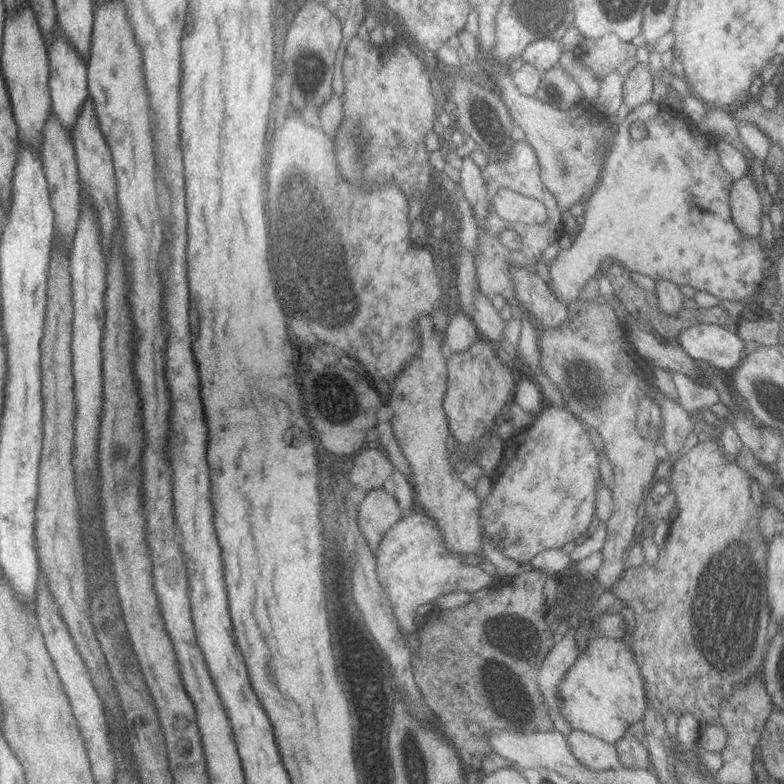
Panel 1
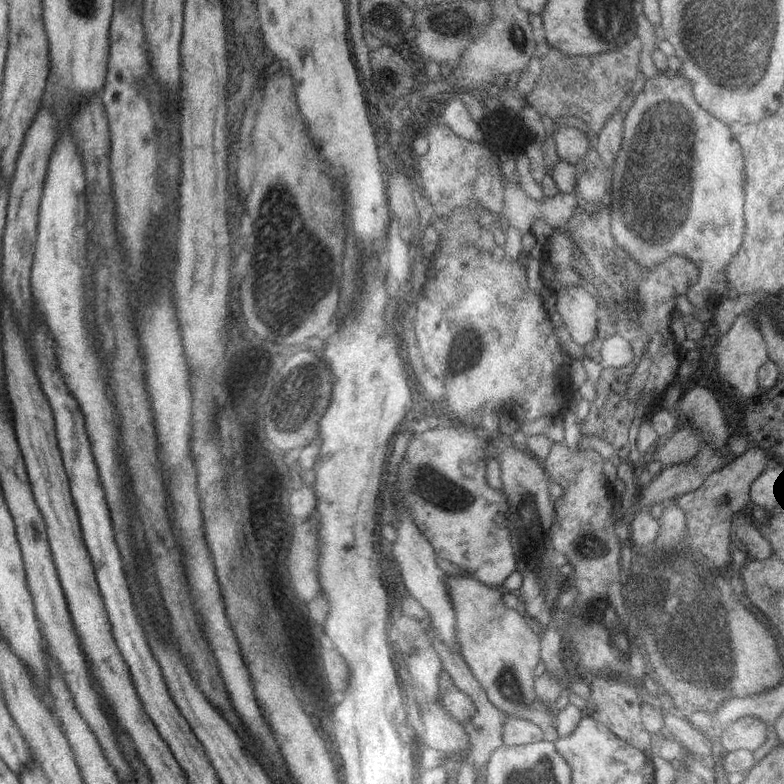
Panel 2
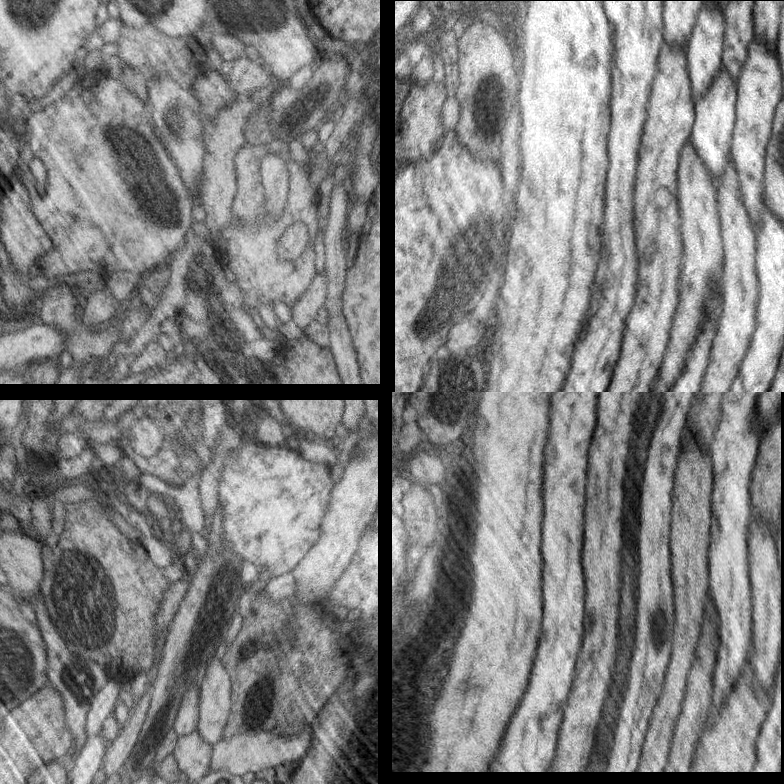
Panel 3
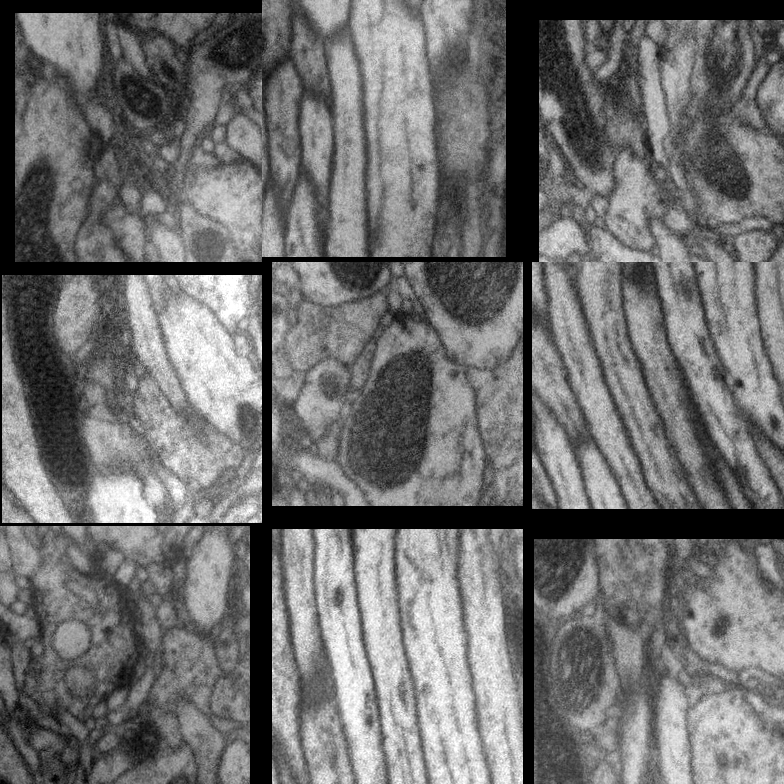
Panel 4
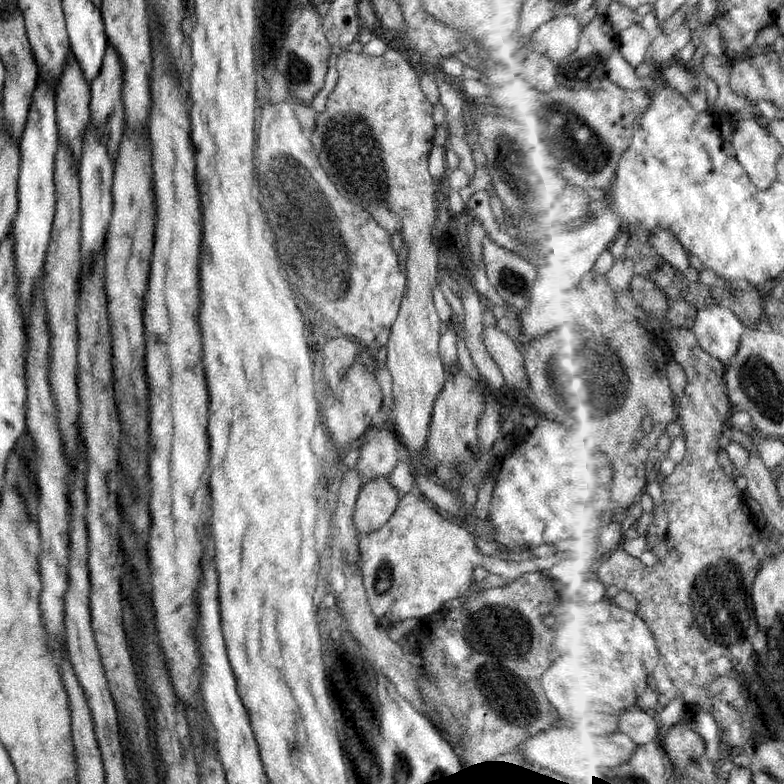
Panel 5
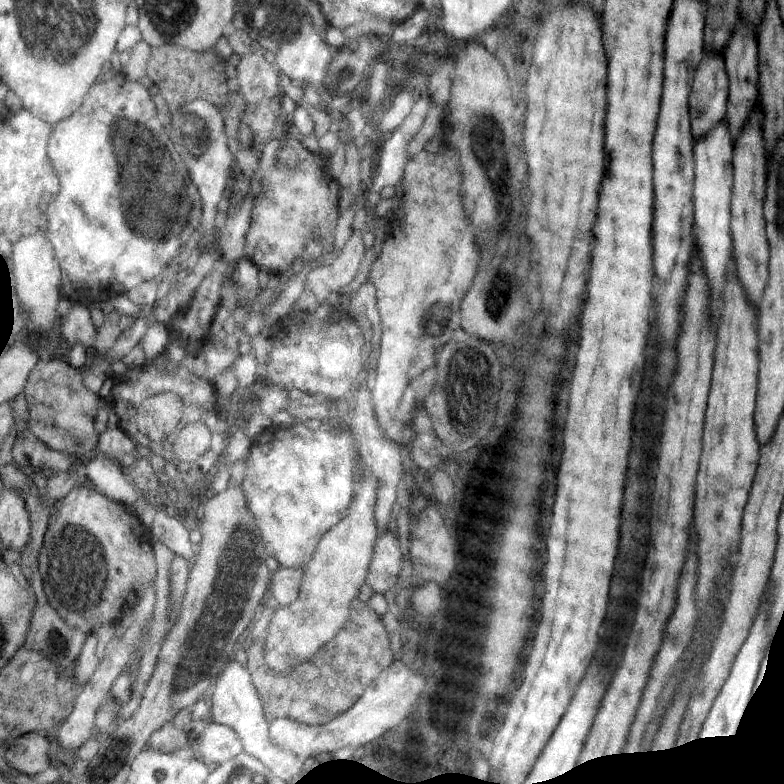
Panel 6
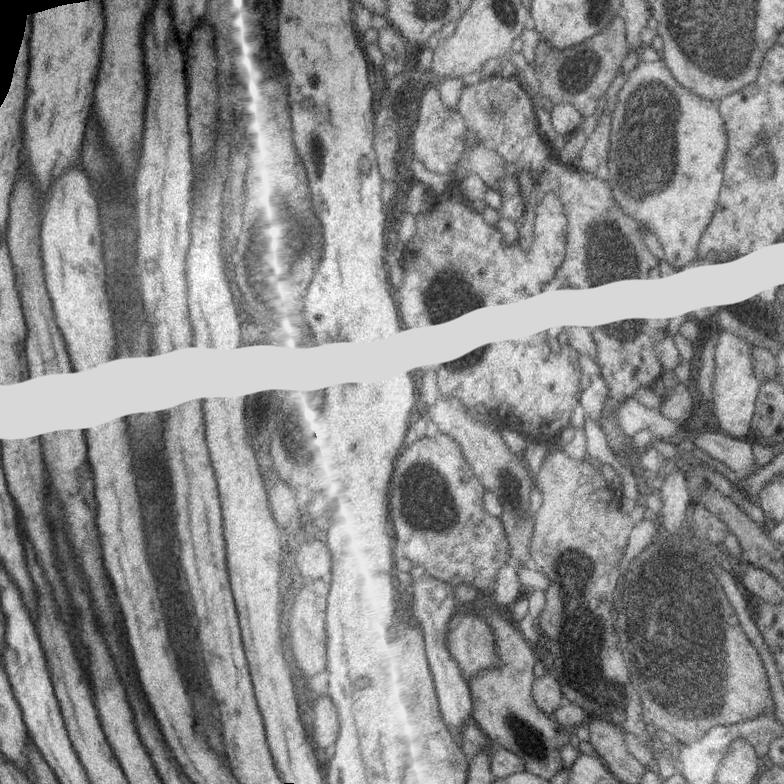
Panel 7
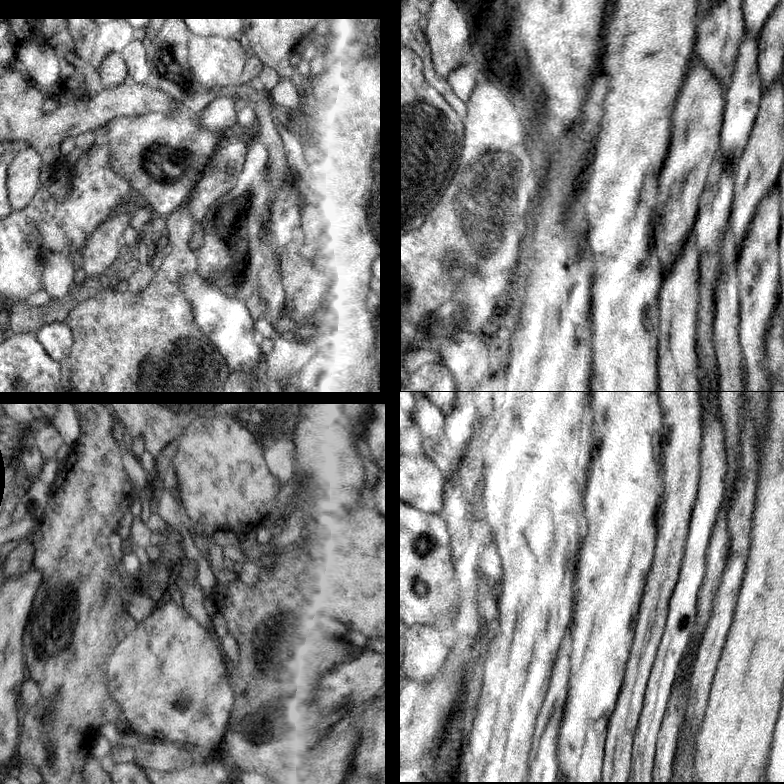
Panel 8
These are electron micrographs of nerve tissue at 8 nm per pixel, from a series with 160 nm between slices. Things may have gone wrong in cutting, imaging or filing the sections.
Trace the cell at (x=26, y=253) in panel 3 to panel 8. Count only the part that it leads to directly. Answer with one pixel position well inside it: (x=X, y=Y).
(x=24, y=173)

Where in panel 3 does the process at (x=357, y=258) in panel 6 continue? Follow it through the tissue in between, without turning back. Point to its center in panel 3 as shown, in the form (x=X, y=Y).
(x=304, y=311)

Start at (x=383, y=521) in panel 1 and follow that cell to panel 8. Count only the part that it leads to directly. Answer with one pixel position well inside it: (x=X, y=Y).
(x=416, y=481)

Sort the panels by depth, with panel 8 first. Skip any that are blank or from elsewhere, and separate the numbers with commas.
8, 5, 1, 3, 6, 4, 2, 7

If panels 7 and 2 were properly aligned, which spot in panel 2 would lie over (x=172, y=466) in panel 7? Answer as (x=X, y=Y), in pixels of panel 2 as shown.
(x=159, y=435)

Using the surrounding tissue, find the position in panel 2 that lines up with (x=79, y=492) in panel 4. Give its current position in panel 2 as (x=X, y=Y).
(x=341, y=728)

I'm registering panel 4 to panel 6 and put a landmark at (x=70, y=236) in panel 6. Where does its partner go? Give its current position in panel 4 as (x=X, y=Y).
(x=462, y=480)

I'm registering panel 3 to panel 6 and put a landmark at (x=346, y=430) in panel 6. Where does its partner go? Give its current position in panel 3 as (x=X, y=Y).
(x=342, y=451)

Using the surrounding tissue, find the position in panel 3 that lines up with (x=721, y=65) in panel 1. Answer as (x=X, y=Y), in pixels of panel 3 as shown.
(x=30, y=38)

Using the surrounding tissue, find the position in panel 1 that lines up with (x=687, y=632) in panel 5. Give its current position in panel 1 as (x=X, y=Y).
(x=694, y=665)

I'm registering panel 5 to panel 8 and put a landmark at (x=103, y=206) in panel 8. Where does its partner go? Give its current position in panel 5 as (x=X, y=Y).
(x=666, y=177)

